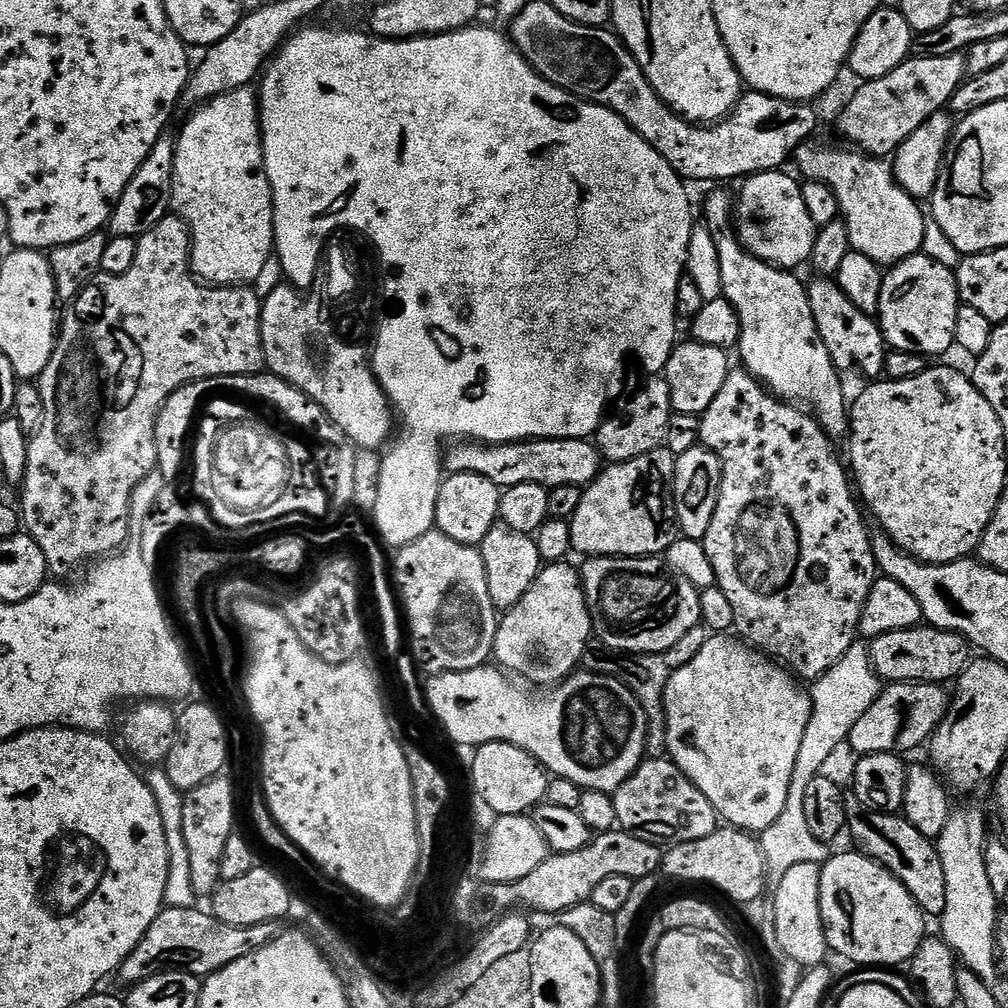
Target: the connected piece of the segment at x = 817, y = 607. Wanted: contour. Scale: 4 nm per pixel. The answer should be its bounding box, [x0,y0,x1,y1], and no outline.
[700,366,878,682]

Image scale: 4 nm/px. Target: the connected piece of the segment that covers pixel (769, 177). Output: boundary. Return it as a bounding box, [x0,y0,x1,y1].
[734,170,818,270]

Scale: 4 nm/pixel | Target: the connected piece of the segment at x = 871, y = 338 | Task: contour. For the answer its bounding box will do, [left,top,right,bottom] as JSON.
[807,278,886,378]

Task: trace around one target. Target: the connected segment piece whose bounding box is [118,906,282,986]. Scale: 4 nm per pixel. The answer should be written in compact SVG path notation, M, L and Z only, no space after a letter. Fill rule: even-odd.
M200 906L190 908L165 907L164 911L154 918L150 930L134 946L134 950L118 969L118 977L124 986L140 984L159 972L185 972L191 976L206 977L211 972L220 972L230 962L238 962L238 958L252 956L262 946L276 939L282 931L277 922L262 922L255 926L226 926L213 916L211 911L200 909Z

